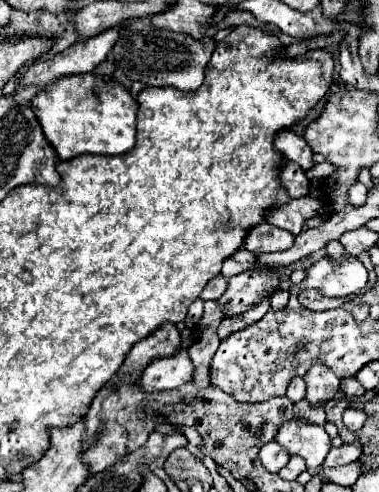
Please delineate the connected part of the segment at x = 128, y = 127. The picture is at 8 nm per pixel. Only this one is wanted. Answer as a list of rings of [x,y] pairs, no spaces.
[[[67,76],[53,82],[45,92],[31,100],[33,112],[43,128],[45,138],[57,150],[61,160],[81,154],[125,154],[135,146],[137,100],[117,82],[103,82],[97,76]]]

